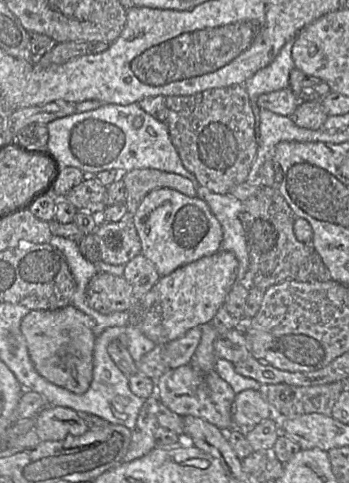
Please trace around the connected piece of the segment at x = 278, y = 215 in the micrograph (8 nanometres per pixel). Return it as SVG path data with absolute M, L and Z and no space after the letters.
M263 186L257 193L242 201L239 215L249 251L249 265L240 282L245 287L262 290L284 281L327 282L331 274L312 244L300 242L294 233L296 216L276 187Z

